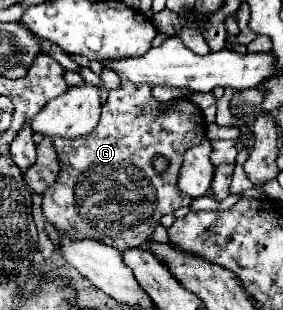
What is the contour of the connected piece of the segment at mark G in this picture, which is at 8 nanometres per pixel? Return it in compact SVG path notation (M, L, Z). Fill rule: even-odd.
M121 81L119 89L109 91L107 101L103 103L101 119L89 135L75 139L53 139L61 171L57 173L55 185L51 185L43 193L43 213L57 231L65 231L73 235L73 239L93 237L119 251L141 247L151 239L151 233L159 225L163 215L191 205L193 197L187 197L179 191L177 179L183 163L183 153L189 147L201 143L201 139L205 139L205 121L201 109L193 101L173 99L161 103L151 95L151 87L147 83L135 85L131 81ZM155 157L165 157L169 161L169 167L163 173L157 173L153 169Z

